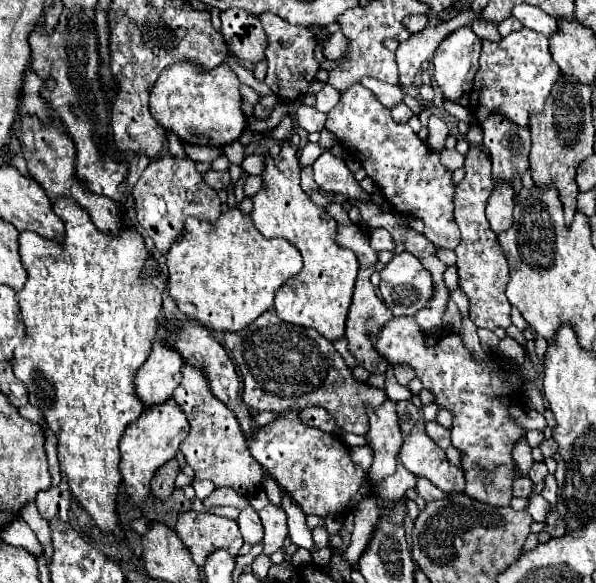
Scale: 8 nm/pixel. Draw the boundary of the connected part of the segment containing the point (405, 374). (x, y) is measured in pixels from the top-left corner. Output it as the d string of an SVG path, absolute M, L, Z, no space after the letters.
M408 365L394 367L394 373L396 373L398 383L400 383L400 385L404 385L404 387L408 387L408 383L414 379L414 371L412 371L412 367L408 367Z

